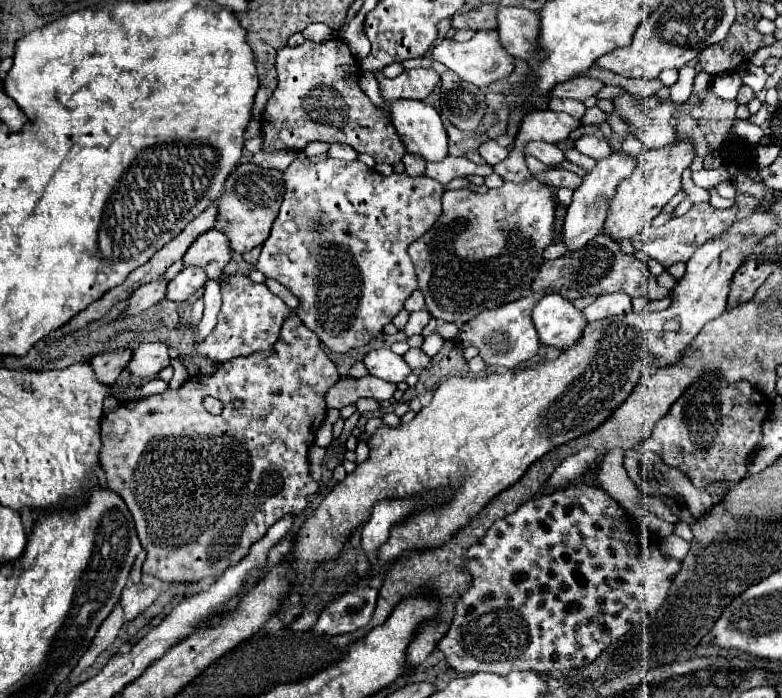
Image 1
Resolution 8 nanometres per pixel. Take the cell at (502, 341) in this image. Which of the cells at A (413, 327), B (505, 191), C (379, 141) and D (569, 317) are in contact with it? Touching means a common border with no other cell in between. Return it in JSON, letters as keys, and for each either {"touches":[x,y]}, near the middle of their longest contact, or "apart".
{"A":"apart","B":{"touches":[496,308]},"C":"apart","D":{"touches":[533,323]}}

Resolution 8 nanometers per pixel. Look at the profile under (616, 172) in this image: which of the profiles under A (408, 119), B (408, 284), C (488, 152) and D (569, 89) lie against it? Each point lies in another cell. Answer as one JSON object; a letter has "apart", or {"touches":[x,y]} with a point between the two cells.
{"A":"apart","B":"apart","C":"apart","D":"apart"}

